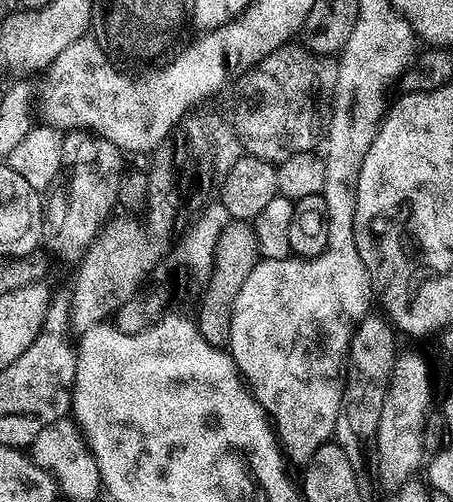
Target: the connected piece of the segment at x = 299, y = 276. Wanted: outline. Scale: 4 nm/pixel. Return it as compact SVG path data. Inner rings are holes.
M383 107L340 108L335 122L331 122L327 140L323 145L327 171L323 196L325 215L329 223L329 242L325 250L318 257L290 259L284 263L259 260L235 299L228 352L253 398L271 418L284 456L290 462L309 462L318 447L334 436L345 385L345 381L338 381L338 378L346 372L347 354L353 333L370 312L369 304L374 304L375 301L367 267L363 259L359 259L359 247L355 247L355 211L359 171L363 171L363 159L367 159L367 151L371 151L371 143L375 143L375 135L381 129L386 112Z

